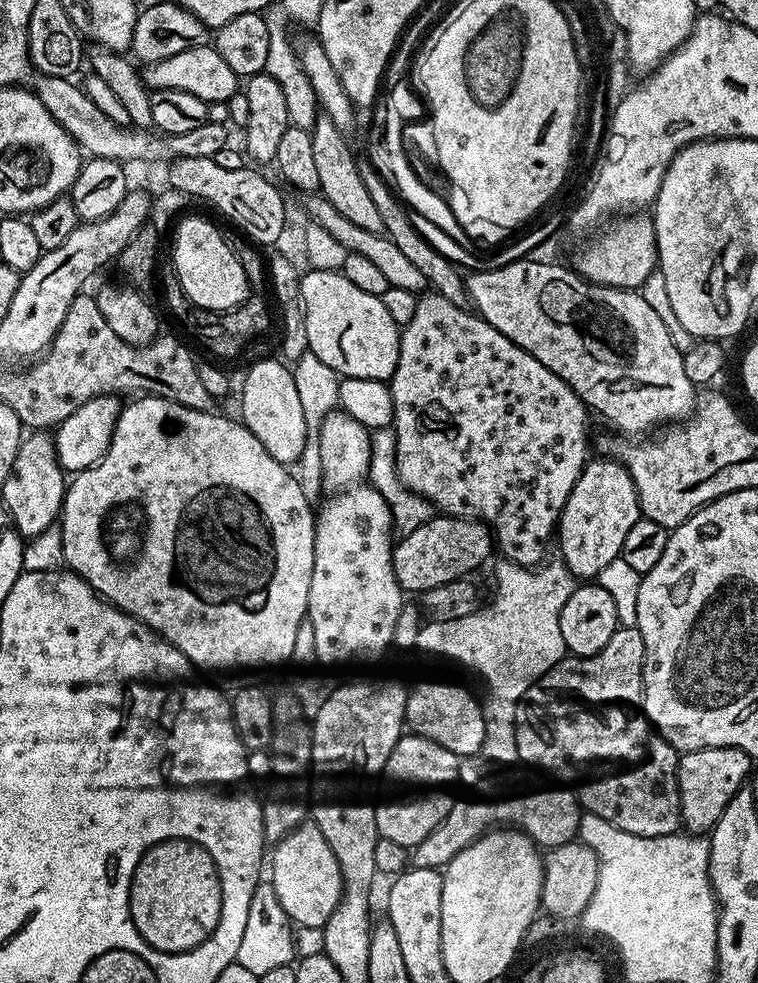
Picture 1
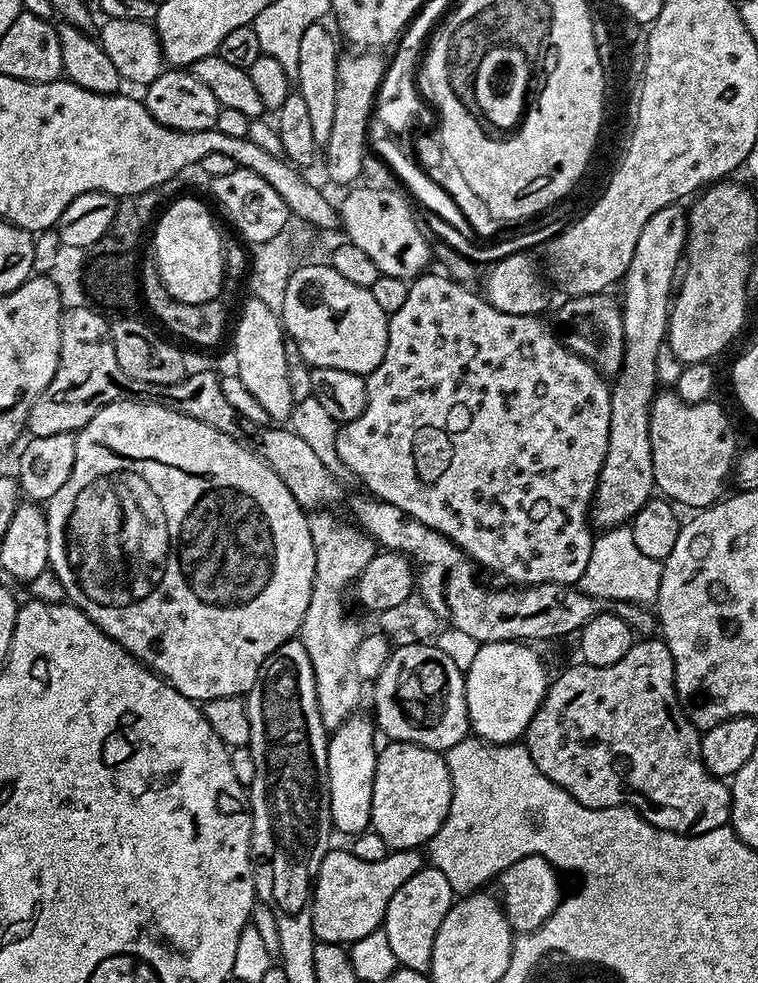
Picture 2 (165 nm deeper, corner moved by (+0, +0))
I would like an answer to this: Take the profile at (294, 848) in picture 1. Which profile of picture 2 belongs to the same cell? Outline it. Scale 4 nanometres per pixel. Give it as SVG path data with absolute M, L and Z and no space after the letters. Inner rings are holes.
M415 848L389 851L382 862L362 862L351 850L330 850L322 858L312 885L312 929L317 941L351 946L384 923L386 906L402 882L414 878L426 860Z

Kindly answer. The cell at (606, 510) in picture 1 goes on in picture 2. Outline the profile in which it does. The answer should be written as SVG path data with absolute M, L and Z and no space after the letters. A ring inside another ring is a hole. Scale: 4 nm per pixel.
M678 203L671 204L670 206L662 206L662 210L658 210L658 214L653 214L650 218L650 222L646 222L646 226L642 226L642 234L638 234L638 246L634 246L634 258L630 258L628 272L624 275L622 281L622 289L624 288L624 300L622 299L622 311L624 313L624 361L622 362L620 371L615 375L615 378L610 384L612 390L612 393L610 394L610 442L606 446L606 462L602 464L602 474L596 483L596 496L592 499L592 511L590 513L591 523L600 530L618 528L627 525L632 517L638 514L638 510L642 510L644 503L653 499L654 496L656 483L654 482L652 447L650 446L650 414L652 413L652 402L656 399L656 393L658 391L658 385L656 385L656 363L660 360L660 347L663 349L666 344L666 337L668 334L668 313L674 303L674 285L678 280L678 269L681 267L682 257L685 255L687 243L688 214L685 205L683 203Z

